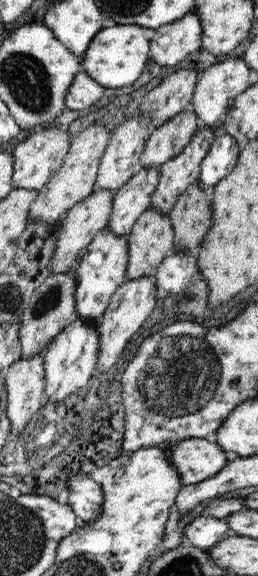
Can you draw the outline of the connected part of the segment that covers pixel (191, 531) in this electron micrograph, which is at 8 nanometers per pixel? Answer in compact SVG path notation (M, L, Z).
M209 515L195 518L184 529L184 537L189 545L207 551L214 548L220 541L235 535L236 533L229 527L226 518Z

